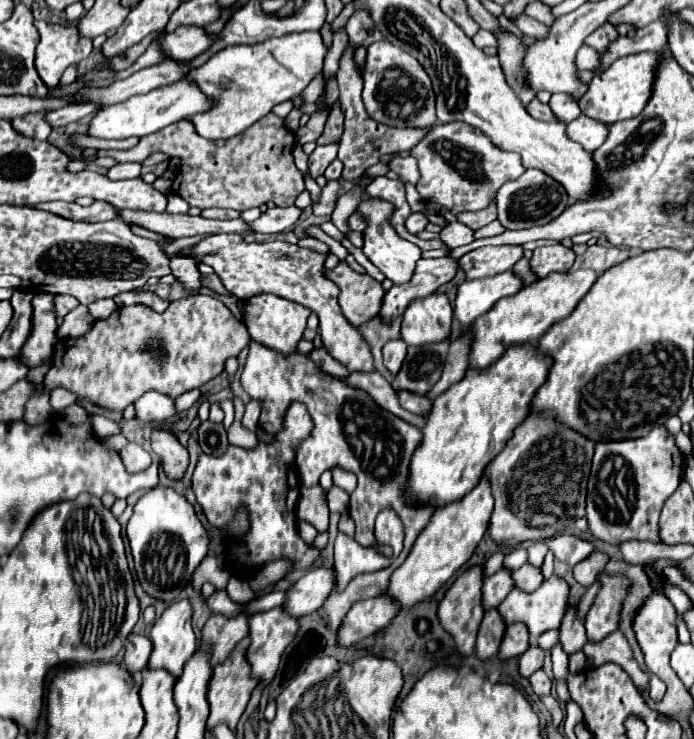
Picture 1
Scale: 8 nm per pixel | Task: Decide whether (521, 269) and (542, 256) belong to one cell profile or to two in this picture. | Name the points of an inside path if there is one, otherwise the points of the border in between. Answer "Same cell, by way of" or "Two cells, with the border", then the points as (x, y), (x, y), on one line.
Two cells, with the border (530, 260), (531, 271), (533, 271), (533, 273), (535, 273), (535, 275), (538, 278)

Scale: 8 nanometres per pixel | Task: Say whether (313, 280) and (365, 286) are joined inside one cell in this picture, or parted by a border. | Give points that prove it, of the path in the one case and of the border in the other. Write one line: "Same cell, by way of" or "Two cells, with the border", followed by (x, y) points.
Two cells, with the border (325, 265), (322, 268), (322, 274), (339, 287), (338, 302), (344, 318), (353, 327), (357, 328)

